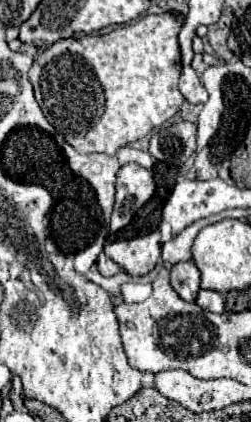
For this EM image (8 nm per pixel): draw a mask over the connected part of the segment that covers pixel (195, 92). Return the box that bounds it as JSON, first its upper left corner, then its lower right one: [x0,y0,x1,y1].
[179,65,207,103]

